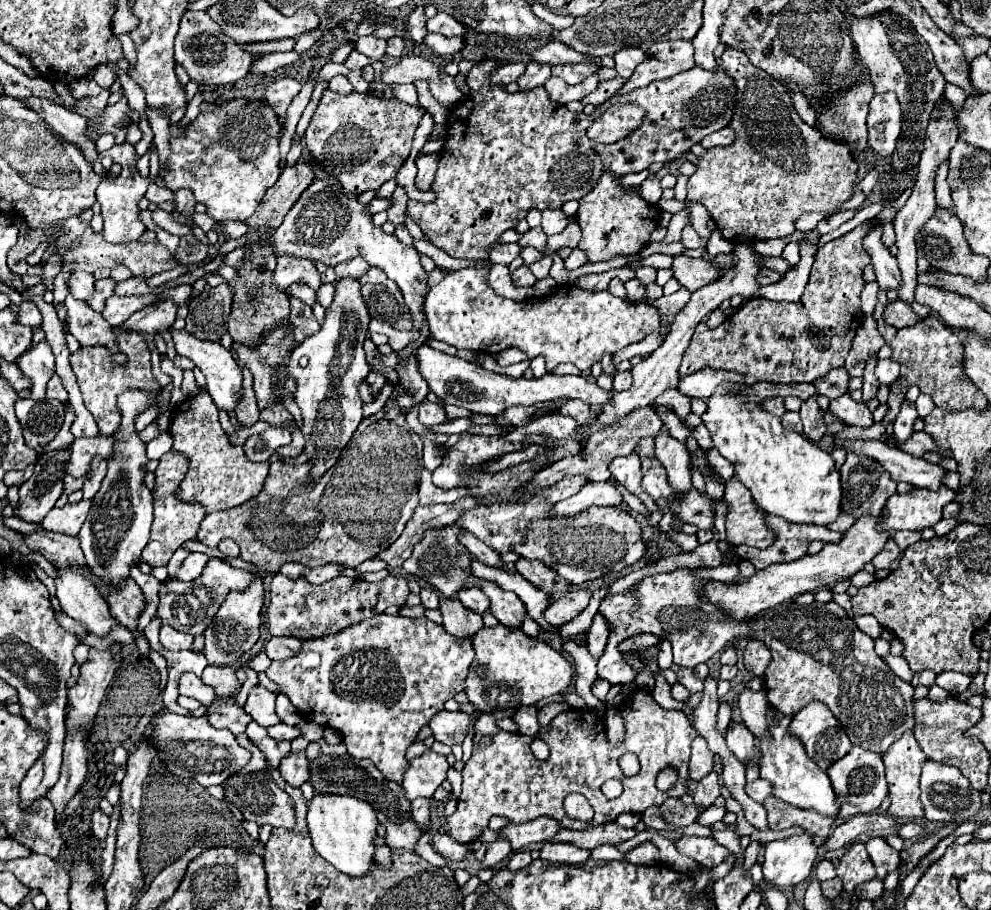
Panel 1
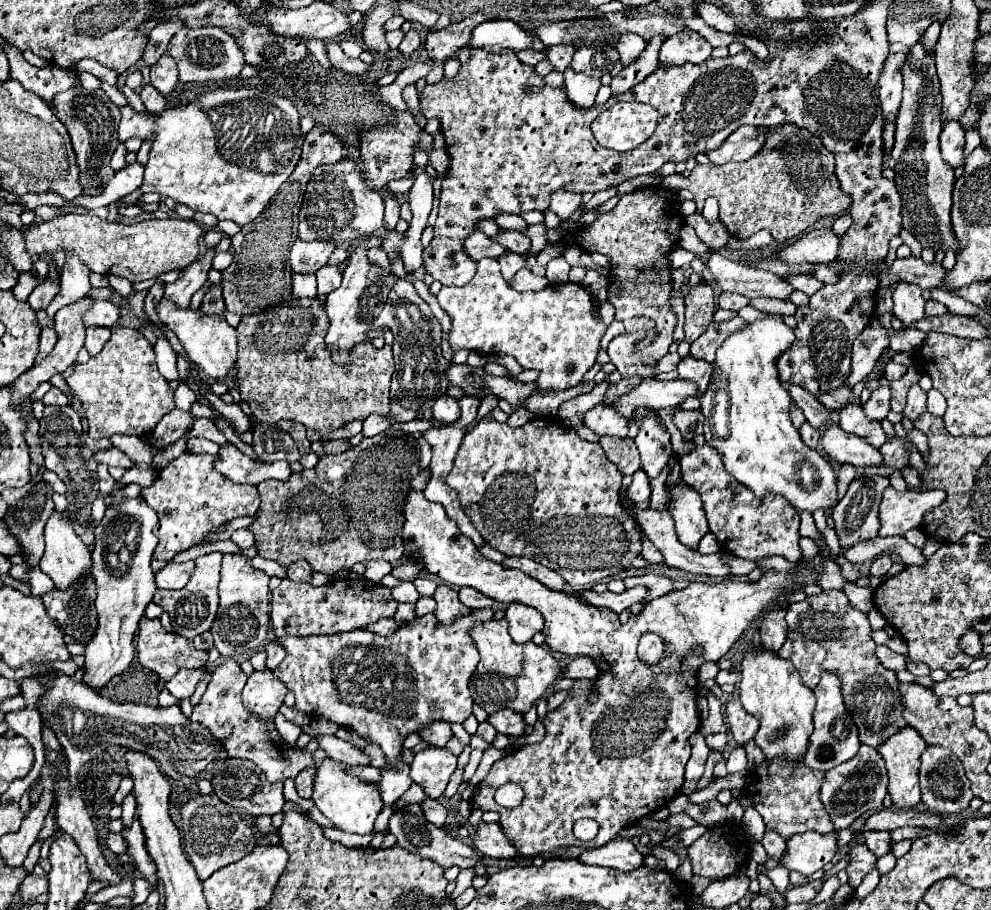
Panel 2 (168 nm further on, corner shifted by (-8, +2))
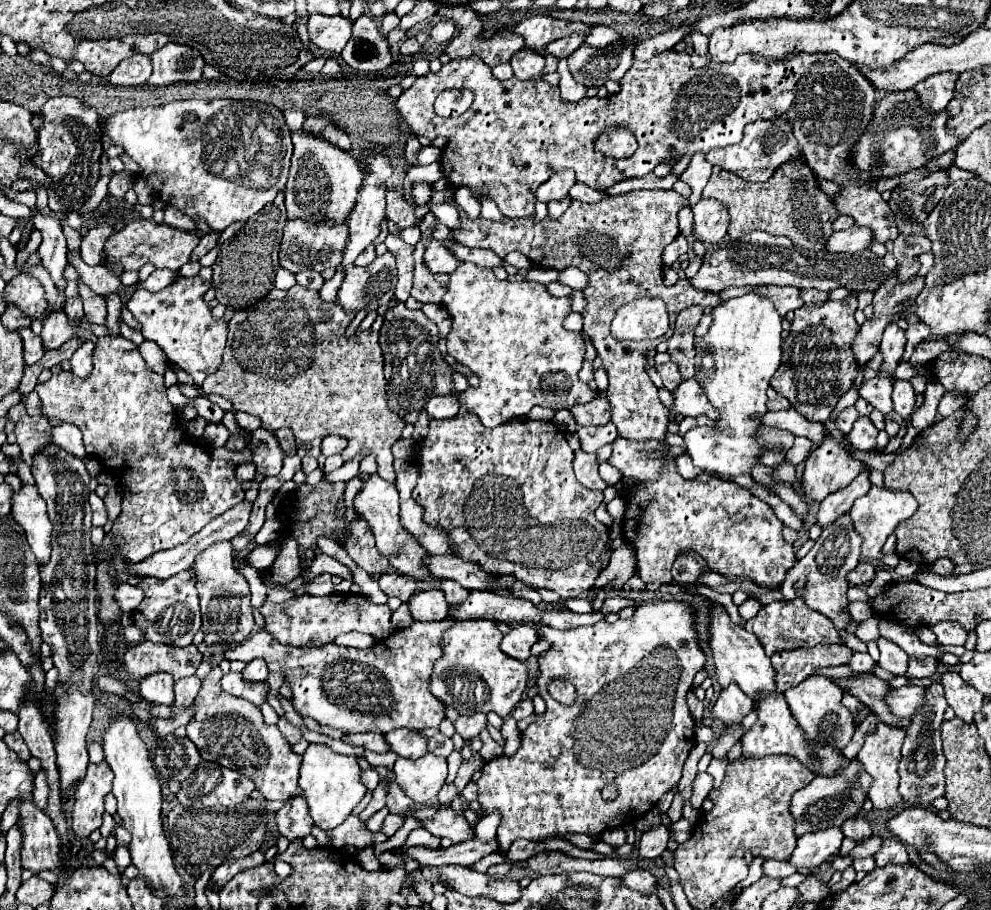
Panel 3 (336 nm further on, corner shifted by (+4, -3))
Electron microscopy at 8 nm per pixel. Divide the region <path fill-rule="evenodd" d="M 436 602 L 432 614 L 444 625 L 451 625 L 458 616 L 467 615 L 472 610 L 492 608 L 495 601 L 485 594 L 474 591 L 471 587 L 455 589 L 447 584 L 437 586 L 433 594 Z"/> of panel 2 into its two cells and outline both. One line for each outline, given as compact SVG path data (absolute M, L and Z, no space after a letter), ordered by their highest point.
M447 584L437 586L433 594L433 600L436 602L436 607L432 614L444 625L451 625L458 616L472 612L470 608L461 603L458 589L447 586Z
M463 587L458 589L461 603L466 605L467 608L471 610L481 609L481 608L492 608L495 601L485 594L474 591L471 587Z

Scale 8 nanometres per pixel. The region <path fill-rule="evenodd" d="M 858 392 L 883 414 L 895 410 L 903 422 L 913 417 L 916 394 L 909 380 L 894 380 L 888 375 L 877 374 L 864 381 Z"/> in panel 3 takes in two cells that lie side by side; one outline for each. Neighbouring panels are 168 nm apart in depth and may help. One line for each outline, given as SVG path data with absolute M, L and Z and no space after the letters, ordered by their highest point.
M877 374L872 379L863 382L858 392L860 397L871 403L874 409L883 414L893 410L892 391L894 379L888 375Z
M894 380L892 391L893 410L899 414L901 421L913 417L915 409L915 391L909 380Z

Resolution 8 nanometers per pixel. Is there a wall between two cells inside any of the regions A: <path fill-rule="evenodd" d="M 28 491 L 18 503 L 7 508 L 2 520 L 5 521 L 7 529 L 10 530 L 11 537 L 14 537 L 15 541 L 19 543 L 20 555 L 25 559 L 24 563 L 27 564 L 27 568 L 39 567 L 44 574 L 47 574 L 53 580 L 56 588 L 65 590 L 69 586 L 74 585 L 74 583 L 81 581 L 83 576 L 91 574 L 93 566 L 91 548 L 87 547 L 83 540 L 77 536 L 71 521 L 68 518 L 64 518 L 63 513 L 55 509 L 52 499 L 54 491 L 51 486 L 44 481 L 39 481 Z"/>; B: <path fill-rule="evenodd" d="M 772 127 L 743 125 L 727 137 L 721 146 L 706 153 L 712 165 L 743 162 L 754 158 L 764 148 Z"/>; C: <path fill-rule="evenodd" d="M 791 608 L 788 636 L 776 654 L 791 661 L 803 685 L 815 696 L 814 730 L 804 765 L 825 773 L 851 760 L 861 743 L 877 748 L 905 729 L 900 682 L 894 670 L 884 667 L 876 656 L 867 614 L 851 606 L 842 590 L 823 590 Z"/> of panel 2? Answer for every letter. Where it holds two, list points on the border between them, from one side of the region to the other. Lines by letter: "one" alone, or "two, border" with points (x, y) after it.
A: two, border (54, 508), (44, 523), (43, 552), (37, 564), (38, 566)
B: one
C: two, border (812, 689), (828, 670), (840, 678), (844, 706), (862, 742)

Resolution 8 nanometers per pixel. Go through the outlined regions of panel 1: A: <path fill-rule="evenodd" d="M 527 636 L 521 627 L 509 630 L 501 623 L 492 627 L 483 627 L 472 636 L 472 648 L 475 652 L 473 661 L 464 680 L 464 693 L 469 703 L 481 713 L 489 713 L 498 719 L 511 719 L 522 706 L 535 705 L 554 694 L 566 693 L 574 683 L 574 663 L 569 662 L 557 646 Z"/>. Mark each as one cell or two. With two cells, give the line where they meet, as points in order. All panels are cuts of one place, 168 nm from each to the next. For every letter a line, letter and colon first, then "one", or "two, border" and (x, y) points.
A: one

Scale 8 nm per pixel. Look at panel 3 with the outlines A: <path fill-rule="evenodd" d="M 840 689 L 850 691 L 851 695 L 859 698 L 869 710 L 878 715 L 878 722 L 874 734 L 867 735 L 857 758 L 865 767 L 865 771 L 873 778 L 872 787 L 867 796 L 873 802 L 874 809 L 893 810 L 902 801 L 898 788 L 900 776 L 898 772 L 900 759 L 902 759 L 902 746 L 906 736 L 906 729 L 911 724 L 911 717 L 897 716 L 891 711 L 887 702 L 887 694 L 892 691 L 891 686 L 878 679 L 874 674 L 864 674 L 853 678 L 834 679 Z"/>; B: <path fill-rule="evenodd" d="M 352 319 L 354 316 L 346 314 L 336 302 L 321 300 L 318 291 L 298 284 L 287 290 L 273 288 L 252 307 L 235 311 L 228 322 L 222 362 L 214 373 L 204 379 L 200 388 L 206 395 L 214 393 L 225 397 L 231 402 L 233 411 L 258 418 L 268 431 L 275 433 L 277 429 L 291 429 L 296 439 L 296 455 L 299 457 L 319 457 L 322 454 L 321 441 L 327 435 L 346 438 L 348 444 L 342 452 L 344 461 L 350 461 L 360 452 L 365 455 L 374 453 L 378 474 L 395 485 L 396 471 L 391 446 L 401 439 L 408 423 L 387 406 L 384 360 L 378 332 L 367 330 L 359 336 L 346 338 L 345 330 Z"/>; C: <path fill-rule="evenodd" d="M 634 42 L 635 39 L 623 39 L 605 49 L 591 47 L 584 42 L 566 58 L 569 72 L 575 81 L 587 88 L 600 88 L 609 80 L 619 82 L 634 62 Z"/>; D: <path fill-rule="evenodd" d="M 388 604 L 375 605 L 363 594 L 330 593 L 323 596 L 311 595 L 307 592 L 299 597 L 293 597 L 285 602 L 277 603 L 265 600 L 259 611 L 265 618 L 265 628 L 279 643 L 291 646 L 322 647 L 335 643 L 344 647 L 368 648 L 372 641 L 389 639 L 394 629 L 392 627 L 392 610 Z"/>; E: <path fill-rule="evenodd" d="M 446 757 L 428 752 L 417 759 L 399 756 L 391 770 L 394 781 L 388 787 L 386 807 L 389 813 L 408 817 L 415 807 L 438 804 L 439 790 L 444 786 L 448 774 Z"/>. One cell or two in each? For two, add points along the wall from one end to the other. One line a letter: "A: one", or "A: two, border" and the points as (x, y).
A: two, border (878, 721), (880, 720), (890, 726), (905, 729)
B: one
C: one
D: two, border (373, 639), (367, 633), (351, 630), (341, 633), (334, 641)
E: two, border (395, 780), (396, 784), (416, 805)

